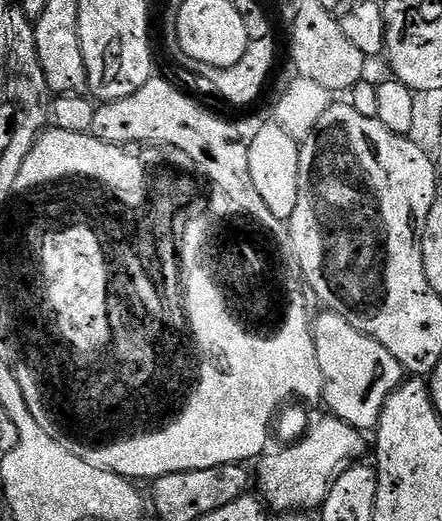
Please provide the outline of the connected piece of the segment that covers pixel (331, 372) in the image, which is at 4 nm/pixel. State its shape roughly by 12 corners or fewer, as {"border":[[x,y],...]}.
{"border":[[323,310],[312,323],[322,399],[373,432],[404,381],[363,328]]}

